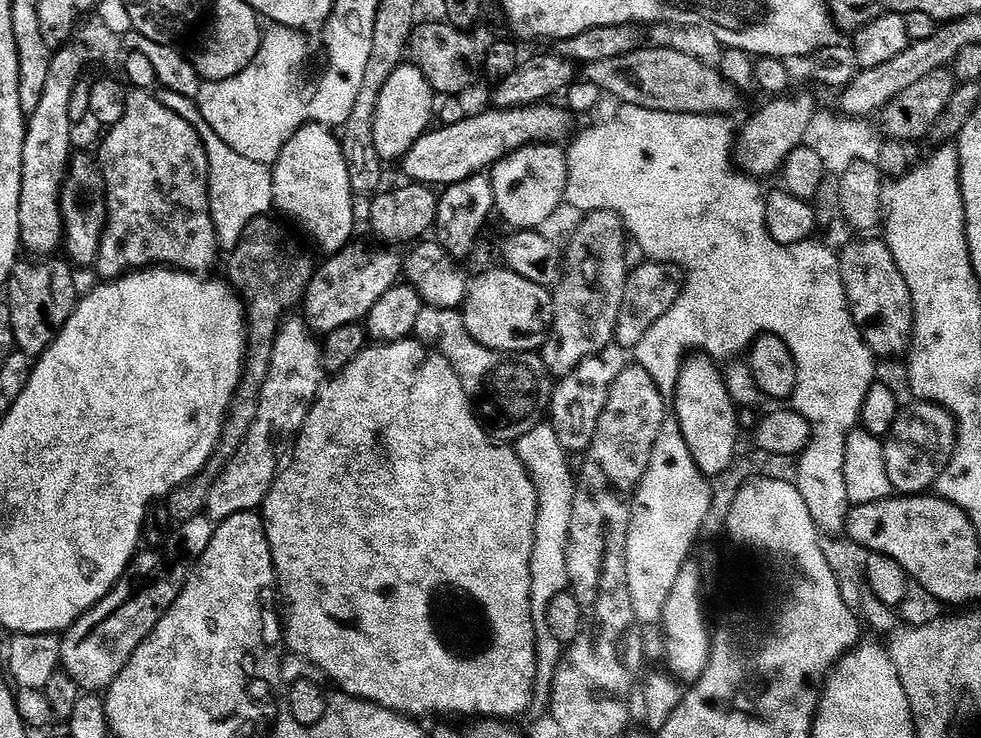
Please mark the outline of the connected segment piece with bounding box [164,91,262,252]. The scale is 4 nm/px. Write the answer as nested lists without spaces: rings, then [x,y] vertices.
[[[167,91],[164,96],[164,103],[168,110],[172,110],[174,114],[178,114],[180,118],[184,118],[186,122],[193,125],[198,130],[199,137],[202,138],[203,148],[206,150],[208,164],[208,182],[204,186],[204,196],[208,203],[208,221],[214,222],[217,228],[217,247],[226,252],[232,252],[236,249],[236,236],[240,234],[240,230],[244,230],[244,222],[250,220],[250,216],[258,214],[258,212],[244,212],[244,210],[262,210],[252,206],[252,202],[244,202],[244,194],[248,196],[248,192],[256,190],[256,174],[260,170],[260,163],[251,162],[251,160],[243,158],[242,154],[231,150],[230,146],[223,142],[218,134],[214,133],[210,124],[202,117],[199,105],[191,98],[184,95]]]

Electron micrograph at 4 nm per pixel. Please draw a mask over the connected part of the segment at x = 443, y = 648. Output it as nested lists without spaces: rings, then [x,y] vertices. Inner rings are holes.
[[[409,338],[409,339],[404,339],[404,340],[399,340],[399,341],[397,341],[397,342],[396,342],[396,343],[385,343],[385,344],[384,344],[384,345],[383,345],[383,346],[371,346],[371,347],[372,347],[372,348],[366,348],[366,346],[364,346],[364,347],[361,347],[361,348],[360,348],[360,349],[359,349],[359,352],[358,352],[358,354],[357,354],[357,358],[356,358],[356,359],[355,359],[355,367],[351,367],[351,371],[349,371],[349,372],[347,372],[347,375],[344,375],[344,379],[340,379],[340,384],[332,384],[332,388],[328,388],[328,392],[324,392],[324,400],[320,400],[320,404],[316,404],[316,412],[312,412],[312,420],[309,420],[309,421],[308,421],[308,428],[306,428],[306,429],[305,429],[305,432],[304,432],[304,437],[303,437],[303,439],[302,439],[302,441],[300,441],[300,448],[299,448],[299,455],[296,455],[296,464],[292,464],[292,468],[288,468],[288,472],[284,472],[284,480],[280,480],[280,484],[276,484],[276,488],[275,488],[275,491],[274,491],[274,492],[272,492],[272,500],[269,500],[269,498],[266,498],[266,502],[265,502],[265,504],[264,504],[264,505],[265,505],[265,506],[267,506],[267,508],[268,508],[268,522],[267,522],[267,523],[266,523],[266,524],[265,524],[265,525],[264,525],[264,532],[272,532],[272,543],[270,543],[270,550],[271,550],[271,551],[272,551],[272,561],[273,561],[273,562],[274,562],[274,566],[275,566],[275,567],[276,567],[276,579],[277,579],[277,581],[278,581],[278,586],[279,586],[279,589],[283,589],[283,590],[285,590],[285,592],[288,592],[288,600],[292,600],[292,640],[291,640],[291,641],[290,641],[290,642],[289,642],[289,643],[288,643],[288,644],[287,644],[287,647],[288,647],[288,648],[289,648],[289,649],[291,649],[291,651],[296,651],[296,652],[297,652],[297,654],[298,654],[298,655],[300,655],[300,656],[305,656],[305,658],[306,658],[306,659],[308,659],[308,660],[305,660],[305,661],[307,661],[307,663],[308,663],[308,664],[309,664],[309,665],[311,665],[311,667],[313,667],[313,668],[321,668],[321,669],[322,669],[322,670],[324,670],[324,671],[325,671],[325,672],[326,672],[326,674],[327,674],[327,675],[328,675],[328,679],[329,679],[329,681],[331,681],[331,683],[332,683],[332,684],[333,684],[333,685],[335,685],[335,687],[336,687],[336,688],[337,688],[337,689],[339,689],[339,691],[342,691],[342,692],[346,692],[346,693],[348,693],[348,695],[349,695],[349,696],[356,696],[356,697],[357,697],[357,698],[358,698],[358,699],[360,699],[360,700],[368,700],[368,701],[370,701],[370,702],[371,702],[371,704],[377,704],[377,705],[378,705],[378,706],[382,706],[382,707],[383,707],[383,708],[389,708],[389,709],[390,709],[390,710],[391,710],[391,712],[398,712],[398,713],[401,713],[401,714],[403,714],[403,715],[405,715],[405,716],[408,716],[408,715],[410,715],[410,713],[412,713],[412,712],[432,712],[432,708],[456,708],[456,712],[516,712],[516,708],[524,708],[524,700],[528,700],[528,688],[532,688],[532,623],[530,623],[530,618],[529,618],[529,616],[528,616],[528,548],[532,548],[532,484],[528,484],[528,476],[524,476],[524,468],[520,468],[520,464],[516,464],[516,460],[515,460],[515,459],[514,459],[514,457],[513,457],[513,456],[512,456],[512,452],[496,452],[496,448],[488,448],[488,440],[484,440],[484,436],[480,436],[480,428],[476,428],[476,421],[474,421],[474,420],[472,420],[472,416],[469,416],[469,411],[468,411],[468,407],[469,407],[469,406],[470,406],[470,404],[465,404],[465,399],[466,399],[466,397],[465,397],[465,392],[462,392],[462,391],[461,391],[461,387],[462,387],[462,384],[461,384],[461,383],[460,383],[460,382],[458,382],[458,379],[457,379],[457,376],[456,376],[456,375],[453,375],[453,374],[452,374],[452,372],[449,372],[449,368],[448,368],[448,364],[446,364],[446,363],[444,363],[444,361],[443,361],[443,360],[438,360],[438,359],[433,359],[433,358],[426,358],[426,357],[425,357],[425,351],[424,351],[424,350],[423,350],[423,343],[421,343],[421,341],[420,341],[420,340],[418,340],[418,341],[416,341],[416,338]]]

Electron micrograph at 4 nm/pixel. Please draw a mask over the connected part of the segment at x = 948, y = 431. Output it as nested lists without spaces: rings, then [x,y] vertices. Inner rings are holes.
[[[923,403],[920,408],[910,416],[900,416],[890,431],[890,439],[884,444],[885,464],[887,474],[893,489],[903,496],[925,495],[943,474],[956,450],[956,440],[960,438],[958,422],[951,412],[937,404]]]

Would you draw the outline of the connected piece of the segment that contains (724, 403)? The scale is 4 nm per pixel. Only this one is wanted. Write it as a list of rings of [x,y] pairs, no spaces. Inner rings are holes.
[[[692,354],[685,359],[680,377],[674,382],[676,409],[674,415],[680,420],[680,429],[690,446],[690,456],[700,467],[703,476],[714,478],[728,464],[732,446],[741,439],[740,424],[736,421],[737,401],[728,388],[721,365],[707,354]]]

